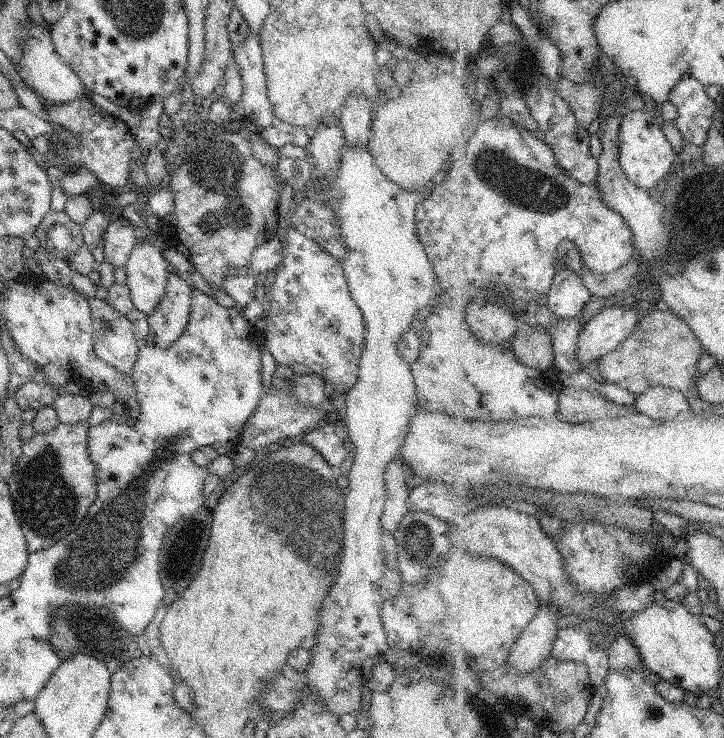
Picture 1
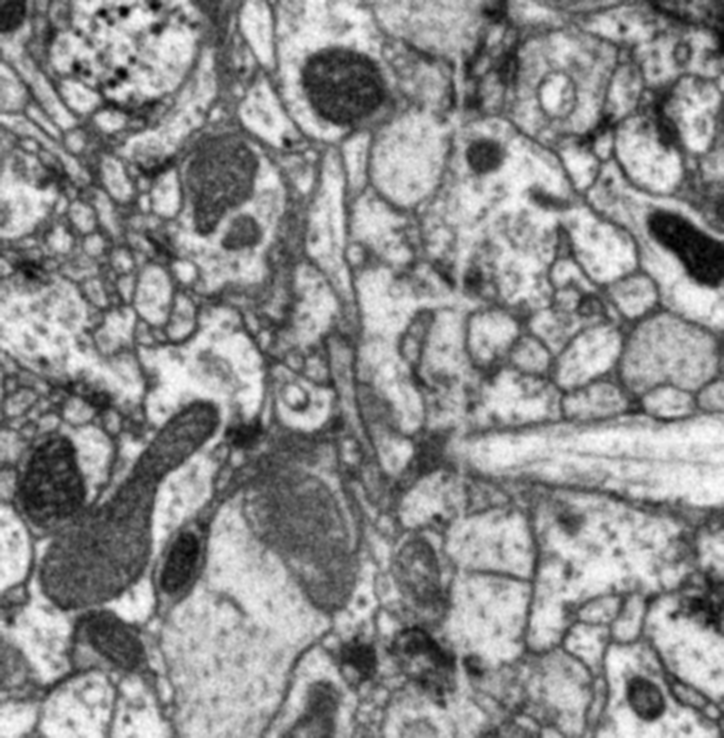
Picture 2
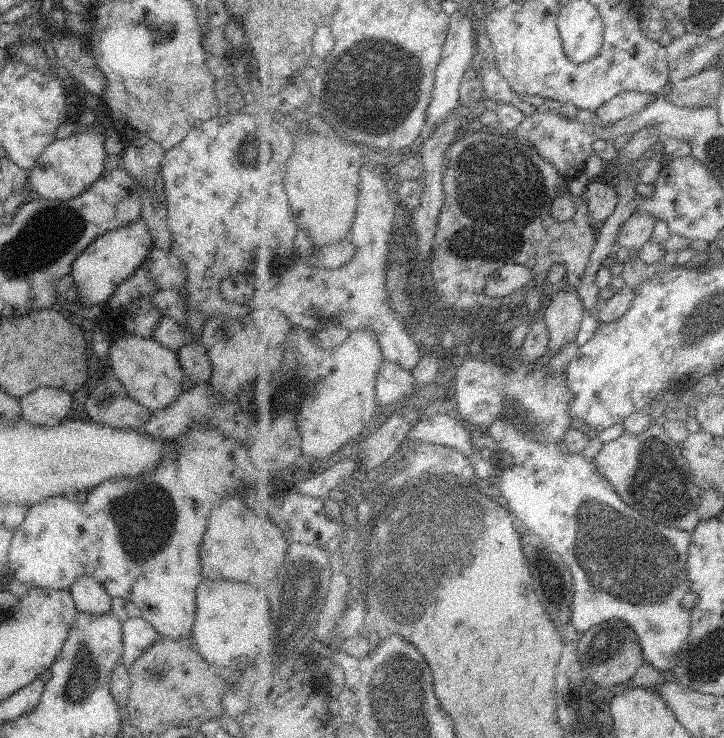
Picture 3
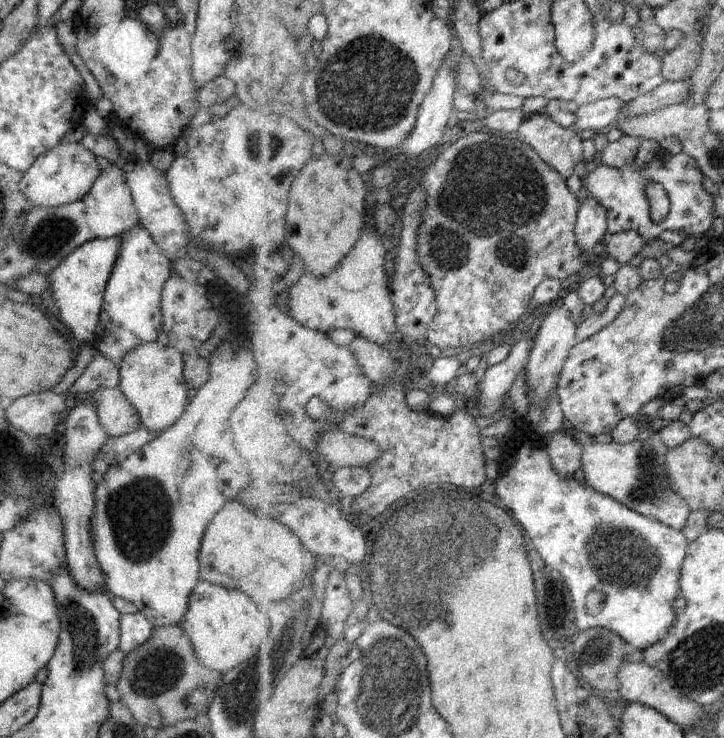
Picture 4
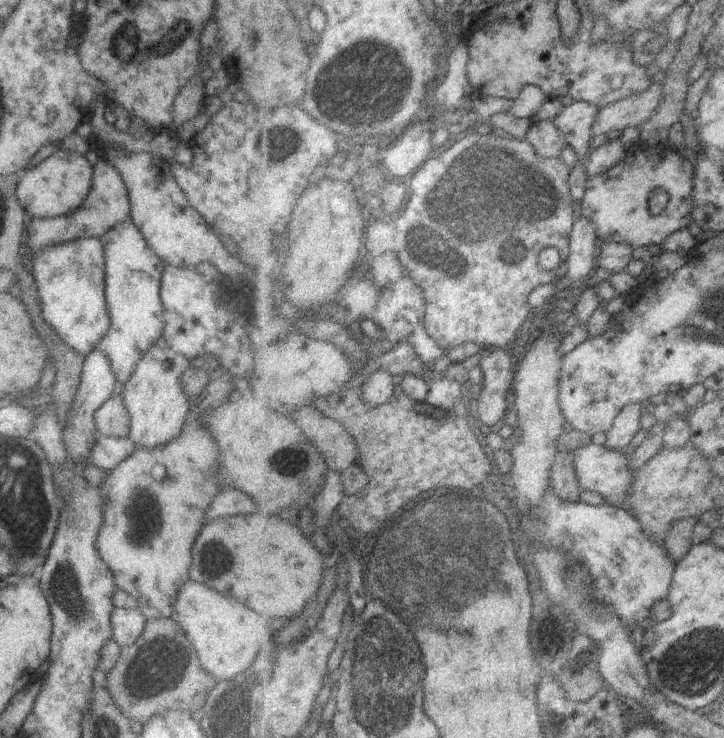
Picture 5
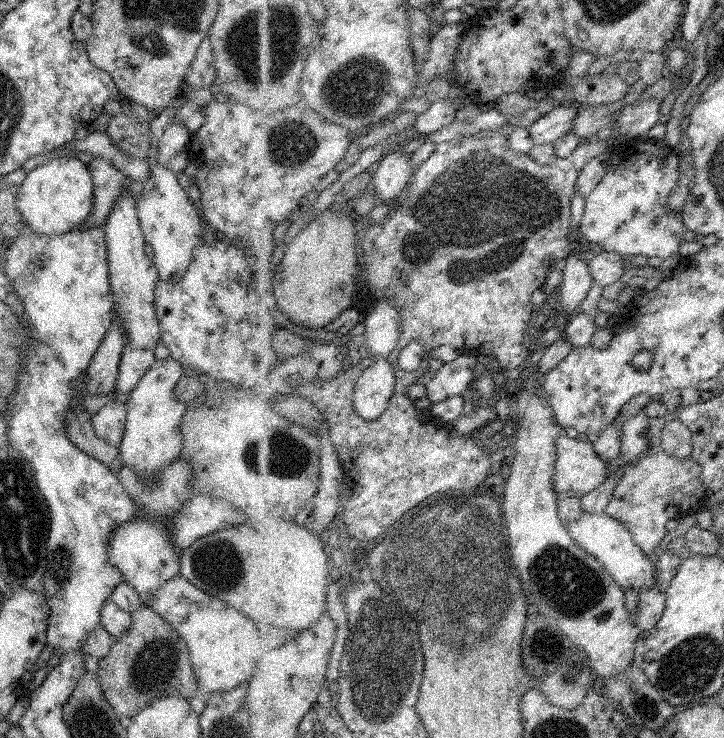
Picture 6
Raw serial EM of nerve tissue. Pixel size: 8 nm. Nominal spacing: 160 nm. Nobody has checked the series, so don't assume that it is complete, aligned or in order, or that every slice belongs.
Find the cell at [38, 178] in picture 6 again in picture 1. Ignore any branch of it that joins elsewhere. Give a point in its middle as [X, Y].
[646, 155]

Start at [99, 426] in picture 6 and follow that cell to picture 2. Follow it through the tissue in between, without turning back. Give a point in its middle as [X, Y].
[601, 400]

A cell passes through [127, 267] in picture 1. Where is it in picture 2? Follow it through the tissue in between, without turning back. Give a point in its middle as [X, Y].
[151, 301]

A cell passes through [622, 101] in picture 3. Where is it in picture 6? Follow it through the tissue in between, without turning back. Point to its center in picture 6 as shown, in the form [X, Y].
[554, 125]

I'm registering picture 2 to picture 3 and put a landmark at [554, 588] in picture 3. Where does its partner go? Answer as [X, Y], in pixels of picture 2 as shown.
[169, 588]

